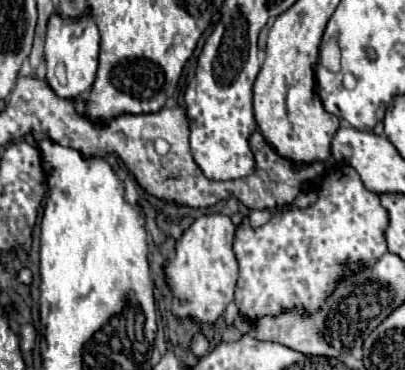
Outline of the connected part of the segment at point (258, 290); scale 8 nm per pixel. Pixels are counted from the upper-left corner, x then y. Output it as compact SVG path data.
M339 165L333 169L333 173L327 173L323 177L319 185L319 199L309 209L289 209L285 213L273 215L269 223L257 229L251 229L245 219L243 227L237 229L233 245L239 261L239 281L235 287L235 303L239 307L239 313L255 321L261 315L275 315L281 309L297 305L315 311L333 291L341 275L357 271L357 267L363 265L373 265L387 251L387 243L383 237L385 227L387 211L381 207L379 195L369 191L361 183L357 171L353 171L353 167L349 165Z

